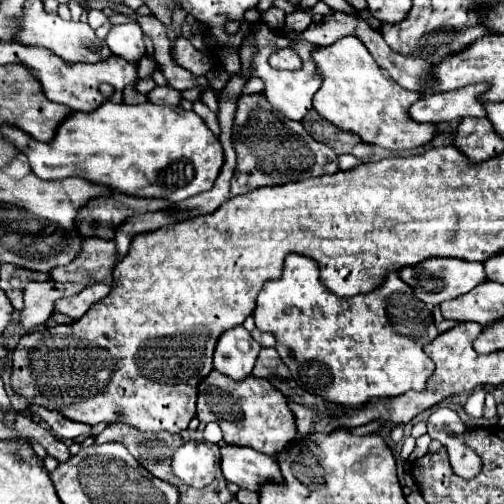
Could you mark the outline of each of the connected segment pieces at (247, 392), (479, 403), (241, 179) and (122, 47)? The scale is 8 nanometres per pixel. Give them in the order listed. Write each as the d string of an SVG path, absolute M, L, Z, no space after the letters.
M215 370L199 384L197 418L201 422L217 422L223 430L223 440L235 446L249 446L261 454L275 458L295 442L297 426L295 416L287 406L287 400L267 380L245 378L243 382L231 382Z
M485 388L475 390L475 392L467 398L467 402L463 404L463 410L465 410L465 414L467 414L471 420L475 420L475 418L479 418L479 416L483 414L485 396L487 396L487 390L485 390Z
M261 94L242 95L237 103L233 126L233 148L237 152L237 168L231 180L231 196L247 194L261 186L273 186L273 184L287 184L297 182L305 178L335 174L337 168L337 154L323 146L321 142L315 142L307 130L303 130L301 122L291 122L287 118L279 118L275 110L271 110L271 104L263 100Z
M119 24L111 26L107 38L105 38L109 50L115 56L121 56L125 60L139 60L145 56L145 44L143 44L143 32L139 24Z

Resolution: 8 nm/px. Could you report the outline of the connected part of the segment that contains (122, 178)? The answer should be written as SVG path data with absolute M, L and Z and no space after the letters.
M105 102L93 112L73 112L59 128L53 142L37 142L19 128L1 126L1 134L11 140L21 152L27 154L31 170L43 180L81 176L91 182L107 184L125 194L137 194L143 198L165 198L169 202L183 202L199 192L211 190L215 178L223 166L223 148L219 138L205 126L205 122L195 114L177 106L157 106L157 104L111 104Z

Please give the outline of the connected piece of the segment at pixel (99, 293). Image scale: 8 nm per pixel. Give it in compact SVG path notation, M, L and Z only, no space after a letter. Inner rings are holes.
M95 282L87 288L83 288L79 294L75 296L69 296L69 298L61 298L59 302L55 302L55 312L61 312L61 314L67 314L71 316L73 320L79 320L95 302L103 300L107 294L111 292L111 288L103 282Z

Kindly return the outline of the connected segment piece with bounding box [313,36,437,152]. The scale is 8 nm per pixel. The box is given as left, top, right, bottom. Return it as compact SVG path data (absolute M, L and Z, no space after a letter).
M341 38L333 46L317 50L313 58L319 66L319 72L323 74L323 84L317 90L313 108L325 120L339 126L341 130L355 132L367 144L375 144L395 152L419 148L433 140L437 132L435 124L421 124L409 116L411 104L421 96L417 92L403 90L395 80L391 80L391 76L377 66L359 38Z

